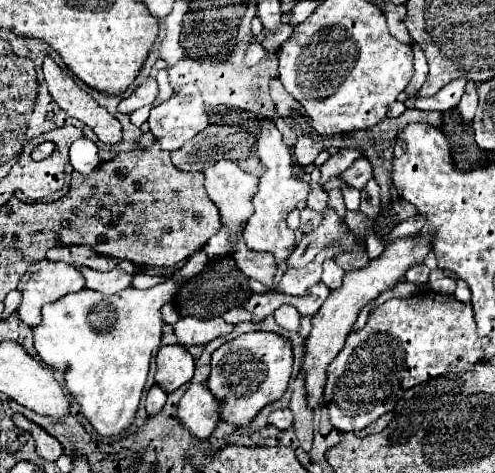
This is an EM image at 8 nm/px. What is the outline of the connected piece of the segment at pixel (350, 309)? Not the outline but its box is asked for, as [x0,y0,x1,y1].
[302,233,432,409]

